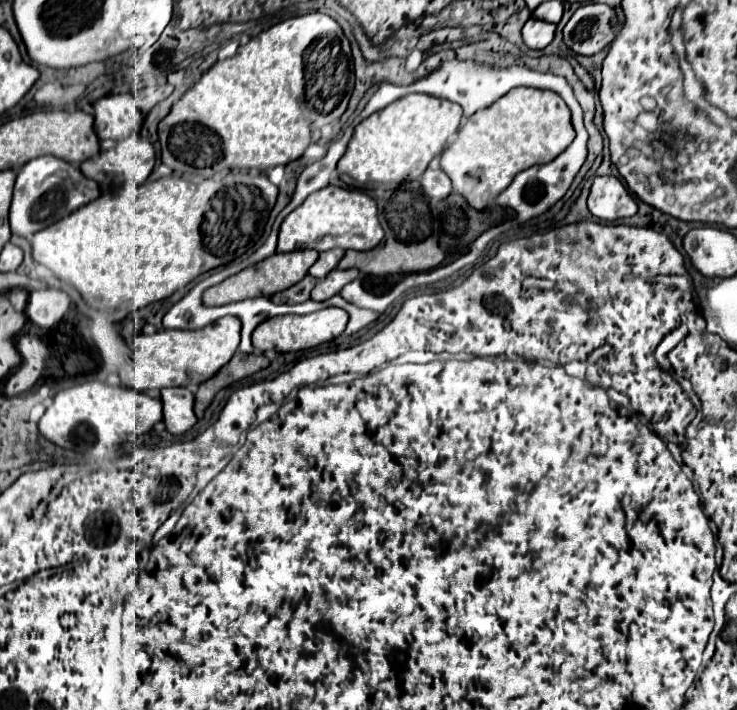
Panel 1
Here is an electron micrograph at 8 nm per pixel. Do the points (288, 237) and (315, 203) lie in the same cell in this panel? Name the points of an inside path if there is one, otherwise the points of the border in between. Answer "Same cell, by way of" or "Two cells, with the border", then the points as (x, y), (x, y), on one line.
Same cell, by way of (290, 237)

